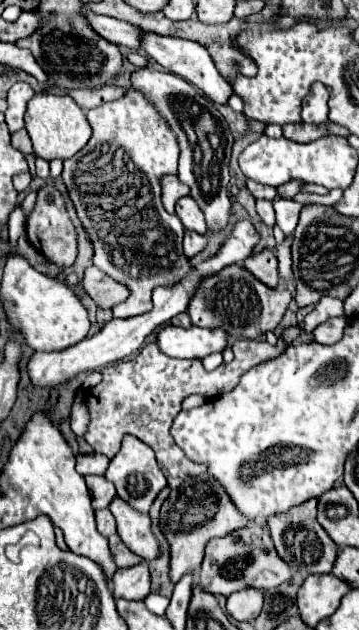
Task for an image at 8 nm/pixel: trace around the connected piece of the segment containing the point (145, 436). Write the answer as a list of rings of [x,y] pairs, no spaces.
[[[279,338],[277,346],[271,346],[265,340],[237,340],[231,348],[235,352],[235,360],[229,364],[221,364],[213,372],[207,372],[201,360],[177,360],[177,358],[165,356],[157,348],[157,342],[145,344],[143,350],[127,362],[117,362],[117,364],[103,368],[101,384],[97,384],[95,388],[89,388],[85,394],[89,424],[87,424],[87,432],[83,438],[95,452],[107,458],[113,458],[119,452],[123,436],[131,434],[139,438],[141,442],[153,448],[155,458],[163,474],[167,476],[169,488],[177,488],[185,480],[187,474],[205,472],[207,470],[205,464],[197,464],[189,460],[181,452],[181,448],[175,444],[169,432],[175,416],[181,412],[183,400],[191,394],[217,398],[225,392],[231,392],[239,384],[239,378],[249,368],[281,354],[283,340]]]

